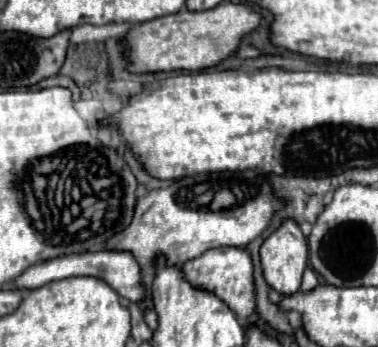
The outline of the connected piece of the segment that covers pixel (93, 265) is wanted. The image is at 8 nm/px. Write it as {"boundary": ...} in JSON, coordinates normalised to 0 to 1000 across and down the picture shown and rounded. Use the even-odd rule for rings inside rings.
{"boundary":[[[259,720],[259,726],[228,726],[212,738],[180,738],[180,744],[143,744],[111,761],[95,761],[85,772],[74,772],[58,795],[42,801],[42,824],[48,830],[106,830],[138,807],[159,807],[159,801],[185,801],[185,795],[254,795],[265,807],[275,807],[291,830],[302,830],[317,853],[333,853],[349,870],[376,865],[381,853],[381,824],[370,813],[370,778],[365,761],[354,749],[354,738],[344,726],[302,726],[302,720]]]}

